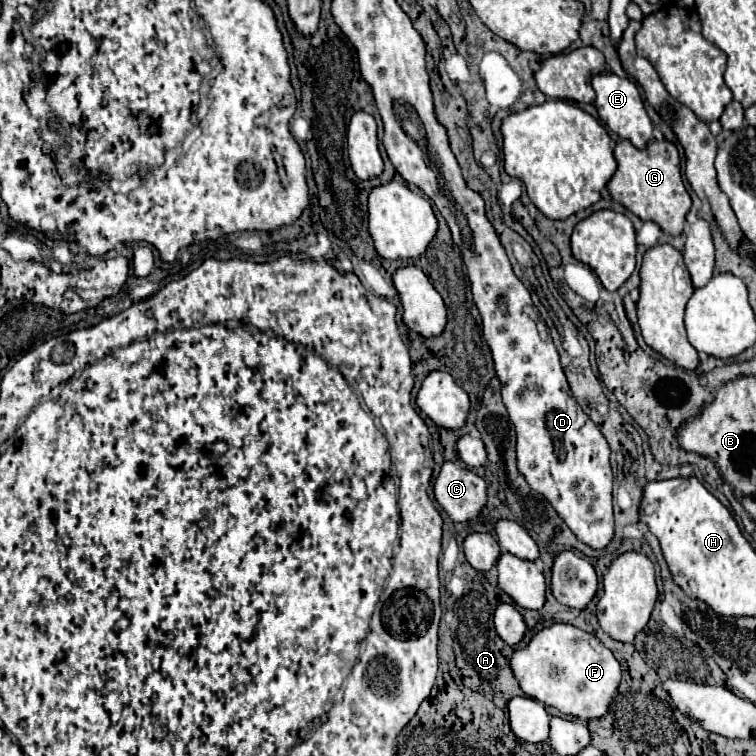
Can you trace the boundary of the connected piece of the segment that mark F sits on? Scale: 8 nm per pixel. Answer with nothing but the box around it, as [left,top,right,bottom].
[510,624,620,720]

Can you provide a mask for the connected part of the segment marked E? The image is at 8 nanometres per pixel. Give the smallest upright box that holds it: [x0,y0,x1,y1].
[592,72,652,148]

